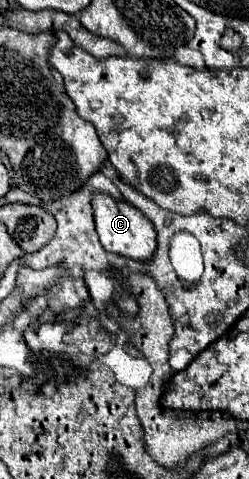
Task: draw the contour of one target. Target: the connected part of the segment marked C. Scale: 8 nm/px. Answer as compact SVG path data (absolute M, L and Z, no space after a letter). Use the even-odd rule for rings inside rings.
M94 194L94 218L96 218L96 232L106 252L114 252L138 262L150 262L158 248L156 230L152 222L132 204L114 200L108 194Z

